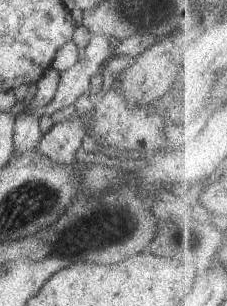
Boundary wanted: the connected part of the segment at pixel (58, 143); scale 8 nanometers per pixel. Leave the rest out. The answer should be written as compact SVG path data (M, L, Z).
M67 119L64 123L54 124L42 136L36 150L54 163L73 163L85 134L86 128L81 119Z

